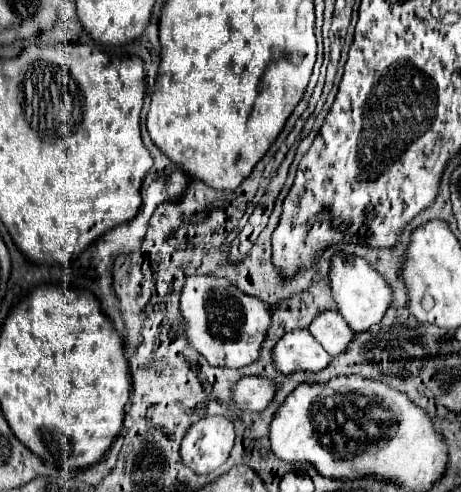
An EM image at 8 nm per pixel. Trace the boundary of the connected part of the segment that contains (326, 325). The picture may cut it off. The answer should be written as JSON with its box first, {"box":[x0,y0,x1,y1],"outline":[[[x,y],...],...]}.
{"box":[308,312,356,356],"outline":[[[338,312],[320,314],[308,326],[308,330],[324,346],[324,350],[330,352],[332,356],[346,352],[350,342],[354,340],[354,334],[356,334],[350,330],[350,326],[344,322],[344,318]]]}

